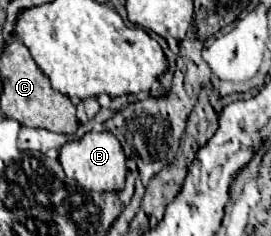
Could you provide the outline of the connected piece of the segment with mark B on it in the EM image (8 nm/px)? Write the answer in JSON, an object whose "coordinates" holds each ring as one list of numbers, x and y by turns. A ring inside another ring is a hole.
{"coordinates":[[89,131,77,141,67,141,59,149,59,161,65,169,65,175,89,191,119,191,119,187,125,183,125,153,117,137,109,131]]}

